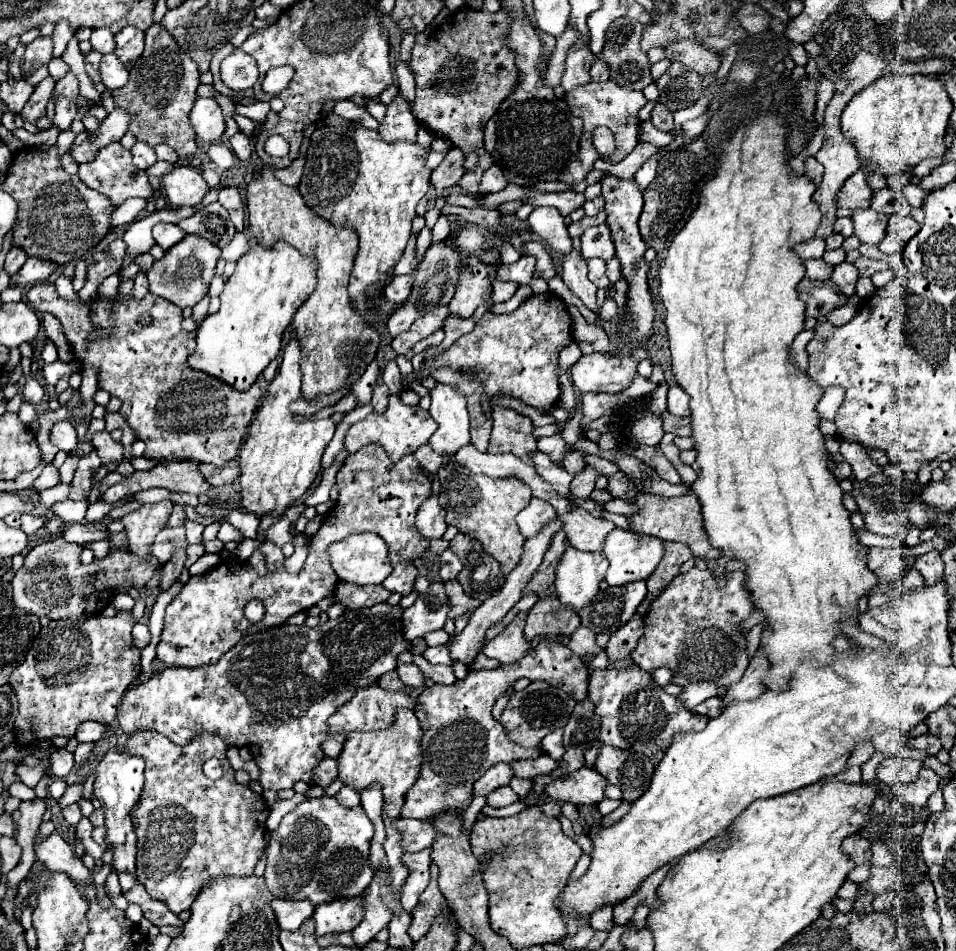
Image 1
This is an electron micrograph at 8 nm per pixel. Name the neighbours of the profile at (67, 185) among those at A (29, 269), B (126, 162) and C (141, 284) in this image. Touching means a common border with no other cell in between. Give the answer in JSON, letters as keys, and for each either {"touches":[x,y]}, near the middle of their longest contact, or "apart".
{"A":{"touches":[44,259]},"B":{"touches":[96,190]},"C":"apart"}

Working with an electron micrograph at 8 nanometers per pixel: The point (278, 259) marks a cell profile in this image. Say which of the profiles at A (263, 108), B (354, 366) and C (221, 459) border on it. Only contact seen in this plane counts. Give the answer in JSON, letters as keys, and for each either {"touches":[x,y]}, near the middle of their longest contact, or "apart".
{"A":"apart","B":{"touches":[299,251]},"C":{"touches":[213,374]}}

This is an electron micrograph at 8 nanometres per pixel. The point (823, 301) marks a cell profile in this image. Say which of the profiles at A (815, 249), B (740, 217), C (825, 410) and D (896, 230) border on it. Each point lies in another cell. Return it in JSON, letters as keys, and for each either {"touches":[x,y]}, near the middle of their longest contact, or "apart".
{"A":"apart","B":{"touches":[799,297]},"C":"apart","D":"apart"}

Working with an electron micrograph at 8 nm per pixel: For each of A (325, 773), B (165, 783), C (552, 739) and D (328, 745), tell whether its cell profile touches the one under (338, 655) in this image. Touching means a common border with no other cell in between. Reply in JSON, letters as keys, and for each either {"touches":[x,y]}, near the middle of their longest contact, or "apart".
{"A":{"touches":[314,771]},"B":{"touches":[188,741]},"C":"apart","D":{"touches":[321,742]}}

